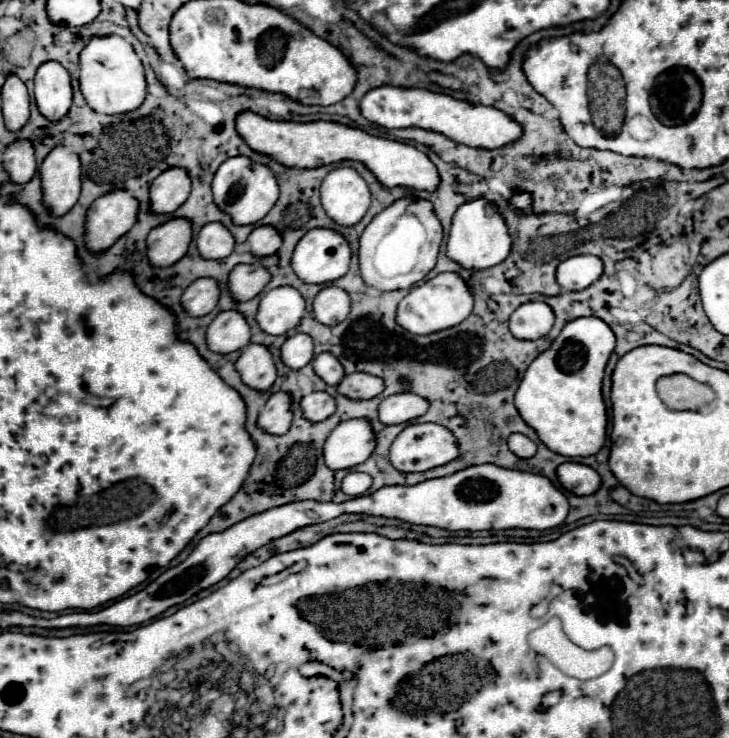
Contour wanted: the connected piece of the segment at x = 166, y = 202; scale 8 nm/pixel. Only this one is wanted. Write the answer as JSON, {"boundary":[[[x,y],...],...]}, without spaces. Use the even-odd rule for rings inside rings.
{"boundary":[[[167,168],[151,184],[151,206],[155,206],[161,214],[171,214],[189,198],[189,192],[191,176],[187,168]]]}

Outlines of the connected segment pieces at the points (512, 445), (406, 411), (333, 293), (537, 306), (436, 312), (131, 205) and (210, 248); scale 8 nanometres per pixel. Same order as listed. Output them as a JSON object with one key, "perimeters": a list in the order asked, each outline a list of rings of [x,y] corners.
{"perimeters":[[[[511,434],[509,436],[509,450],[519,458],[533,458],[537,452],[537,444],[529,440],[525,434]]],[[[401,392],[385,398],[379,406],[379,420],[383,424],[399,424],[413,418],[423,416],[429,410],[429,400],[413,394],[413,392]]],[[[327,286],[315,296],[313,316],[321,324],[333,326],[349,316],[349,306],[351,306],[351,298],[343,288]]],[[[535,300],[521,304],[513,312],[509,320],[509,330],[521,340],[537,340],[547,336],[553,324],[555,324],[553,308],[547,302]]],[[[443,272],[435,278],[415,286],[399,304],[397,322],[411,334],[433,334],[463,322],[473,310],[473,294],[469,284],[457,272]]],[[[111,190],[99,196],[87,212],[87,248],[93,252],[109,248],[133,228],[139,200],[129,190]]],[[[209,222],[201,228],[197,246],[203,258],[219,260],[219,258],[227,258],[235,250],[235,238],[221,222]]]]}

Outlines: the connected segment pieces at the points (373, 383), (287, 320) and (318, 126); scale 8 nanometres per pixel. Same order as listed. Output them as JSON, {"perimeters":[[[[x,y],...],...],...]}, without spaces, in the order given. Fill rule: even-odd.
{"perimeters":[[[[355,372],[339,382],[339,392],[349,398],[373,398],[383,390],[385,390],[385,382],[379,376],[365,372]]],[[[279,286],[269,290],[261,302],[257,312],[259,326],[273,336],[287,334],[295,330],[305,314],[305,300],[299,290],[293,286]]],[[[243,110],[237,114],[237,132],[241,138],[261,154],[269,154],[277,162],[285,166],[299,166],[299,168],[315,168],[339,160],[359,160],[363,162],[377,180],[385,186],[407,186],[413,190],[435,190],[439,184],[439,174],[433,162],[419,152],[415,146],[405,142],[395,142],[387,138],[369,136],[365,130],[351,128],[339,122],[329,120],[315,120],[315,122],[293,122],[293,120],[269,120],[251,110]]]]}

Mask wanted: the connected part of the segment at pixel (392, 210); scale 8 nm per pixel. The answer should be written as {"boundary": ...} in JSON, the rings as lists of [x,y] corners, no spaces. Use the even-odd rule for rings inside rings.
{"boundary":[[[413,196],[399,198],[385,210],[381,210],[361,234],[359,240],[361,276],[365,284],[377,290],[411,288],[435,268],[441,242],[443,242],[443,226],[435,214],[433,204],[425,198],[413,198]],[[401,214],[411,214],[417,218],[417,222],[399,222]]]}

